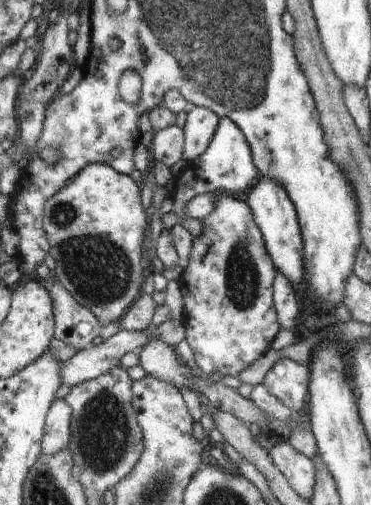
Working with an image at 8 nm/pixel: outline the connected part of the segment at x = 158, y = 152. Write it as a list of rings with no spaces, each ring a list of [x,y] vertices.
[[[174,125],[154,133],[152,139],[152,154],[156,161],[166,167],[172,167],[183,159],[183,129]]]

